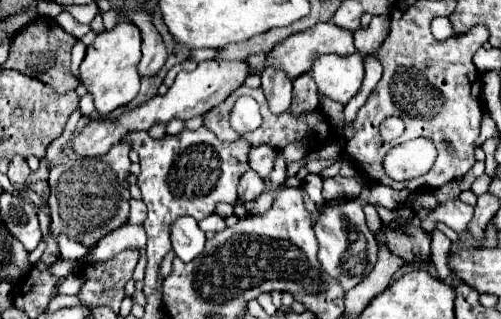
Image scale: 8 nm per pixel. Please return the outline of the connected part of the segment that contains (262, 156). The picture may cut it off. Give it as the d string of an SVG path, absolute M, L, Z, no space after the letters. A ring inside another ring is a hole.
M266 143L252 145L250 155L248 155L248 163L264 179L264 177L268 177L268 173L274 167L274 155L276 155L276 151L272 147L268 147Z

